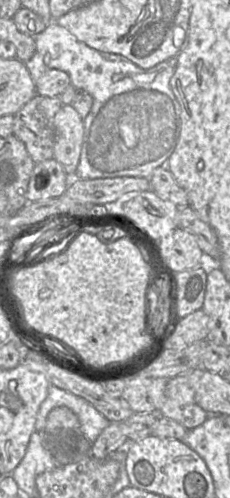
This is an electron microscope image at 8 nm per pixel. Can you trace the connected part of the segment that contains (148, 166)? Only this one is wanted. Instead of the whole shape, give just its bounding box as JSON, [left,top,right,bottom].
[25,20,181,179]

